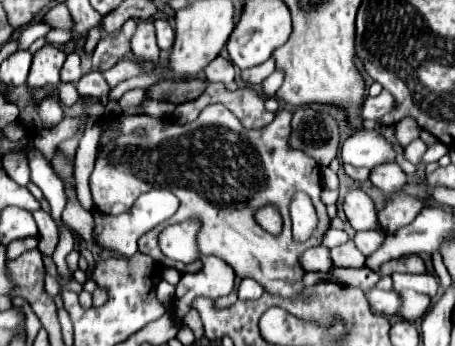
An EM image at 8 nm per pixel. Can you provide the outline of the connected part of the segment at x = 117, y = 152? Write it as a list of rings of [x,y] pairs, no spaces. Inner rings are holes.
[[[222,104],[206,106],[192,124],[176,124],[168,118],[160,120],[146,114],[126,116],[120,124],[122,136],[110,142],[96,158],[90,176],[94,206],[104,214],[124,214],[134,206],[140,194],[152,190],[152,182],[154,186],[170,188],[180,200],[180,208],[170,218],[170,224],[182,222],[192,214],[200,216],[202,230],[198,234],[198,248],[202,254],[222,258],[234,268],[236,276],[254,278],[274,296],[302,296],[302,290],[306,290],[306,270],[302,270],[300,256],[308,246],[322,244],[330,228],[330,218],[320,200],[320,166],[302,150],[288,146],[290,118],[292,112],[278,110],[274,122],[262,130],[250,130]],[[136,128],[144,128],[146,138],[136,138]],[[296,192],[306,192],[312,198],[320,218],[316,232],[304,244],[296,244],[290,232],[288,202]],[[264,206],[280,210],[284,220],[280,236],[272,236],[258,226],[254,216]]]

